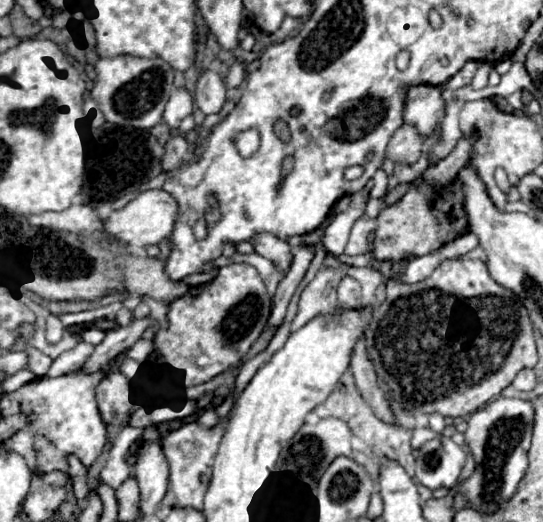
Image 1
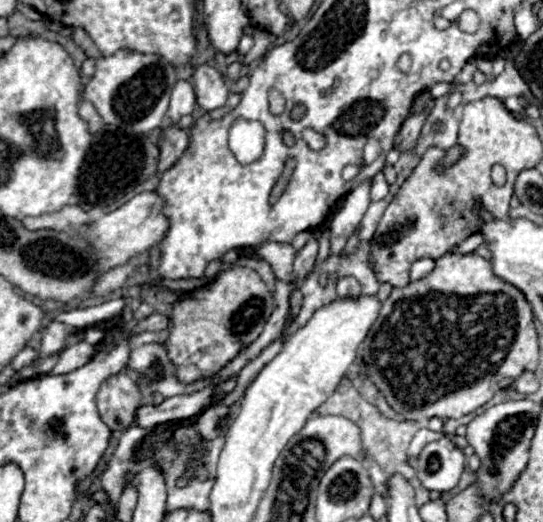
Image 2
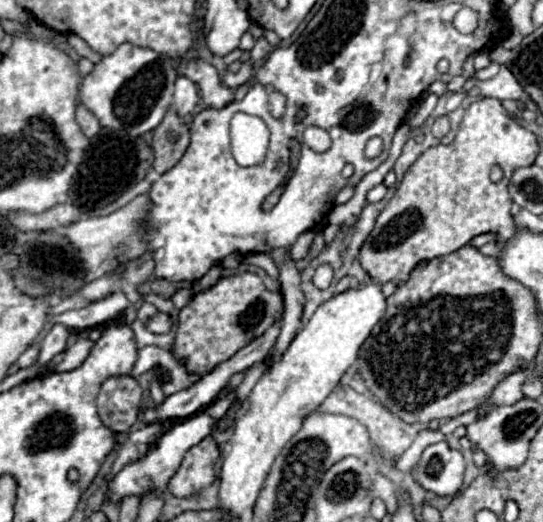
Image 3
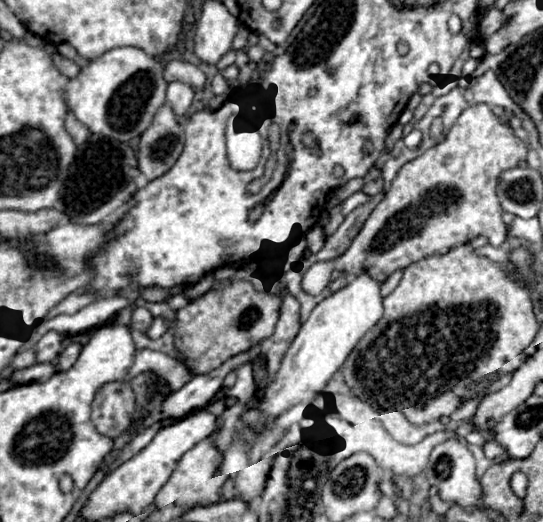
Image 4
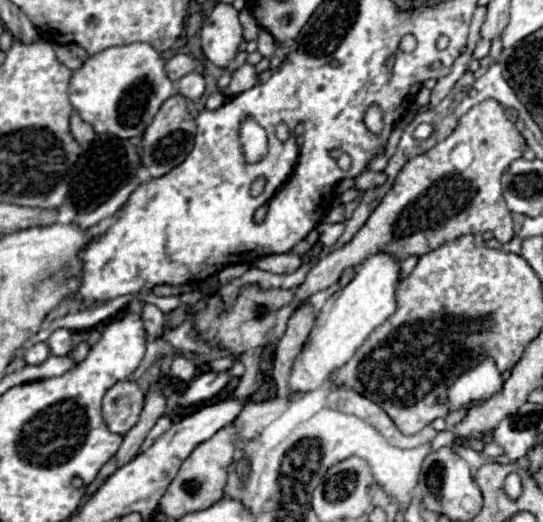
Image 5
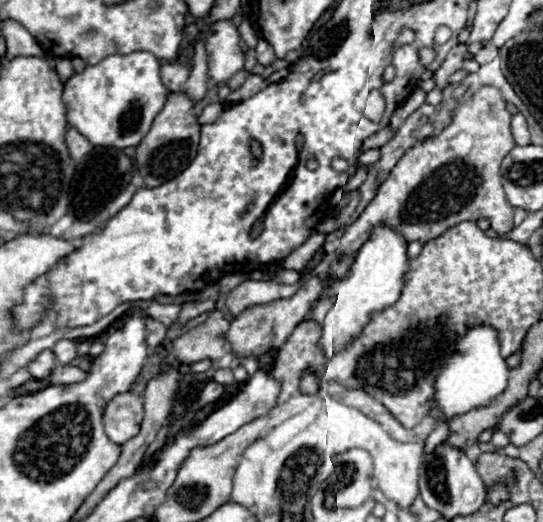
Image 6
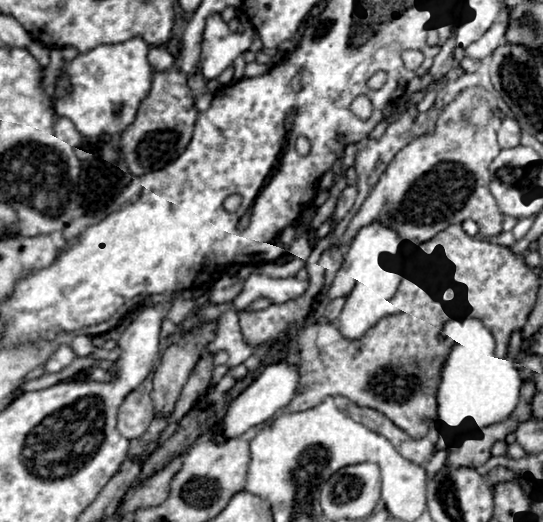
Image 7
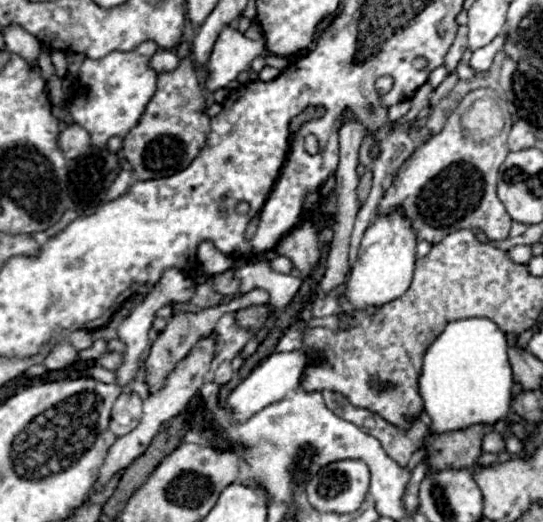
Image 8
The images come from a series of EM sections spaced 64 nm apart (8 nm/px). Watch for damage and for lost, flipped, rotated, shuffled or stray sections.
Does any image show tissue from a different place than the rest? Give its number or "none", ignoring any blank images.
none

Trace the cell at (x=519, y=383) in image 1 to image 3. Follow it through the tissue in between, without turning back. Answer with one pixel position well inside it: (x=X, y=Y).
(x=532, y=388)

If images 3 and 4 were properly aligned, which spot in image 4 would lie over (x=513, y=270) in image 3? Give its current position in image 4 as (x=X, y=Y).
(x=505, y=274)

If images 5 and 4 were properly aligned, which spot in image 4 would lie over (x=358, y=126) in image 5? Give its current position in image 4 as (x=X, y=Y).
(x=350, y=130)

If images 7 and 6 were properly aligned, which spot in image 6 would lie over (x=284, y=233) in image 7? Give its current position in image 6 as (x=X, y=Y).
(x=293, y=246)

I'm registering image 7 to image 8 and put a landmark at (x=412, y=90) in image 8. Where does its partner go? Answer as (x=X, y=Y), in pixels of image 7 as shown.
(x=403, y=86)

